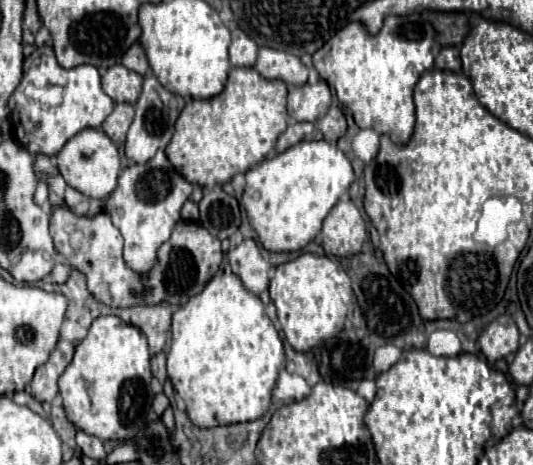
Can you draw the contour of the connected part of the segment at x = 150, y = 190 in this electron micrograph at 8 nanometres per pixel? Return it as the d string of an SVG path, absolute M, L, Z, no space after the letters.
M159 151L147 165L129 165L119 175L117 189L107 197L105 209L111 215L113 225L121 231L125 239L123 259L125 263L139 273L141 279L153 269L157 261L157 249L167 241L175 223L181 217L181 207L191 195L191 183L185 181L169 163L163 151Z

